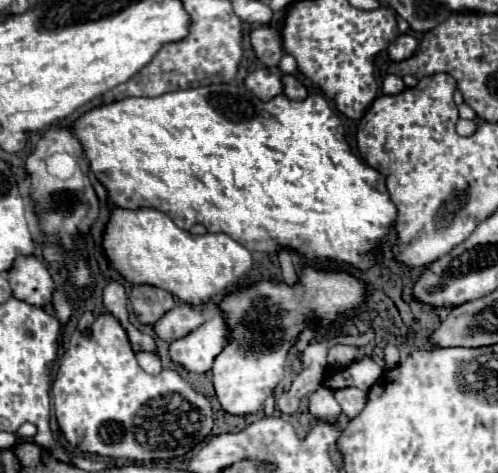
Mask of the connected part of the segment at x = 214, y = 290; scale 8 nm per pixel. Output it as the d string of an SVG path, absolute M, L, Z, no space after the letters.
M110 207L102 249L110 267L116 269L128 283L146 283L166 289L190 305L204 303L212 295L226 295L228 287L238 285L242 275L252 267L250 251L228 235L192 235L190 231L176 227L168 215L146 207Z

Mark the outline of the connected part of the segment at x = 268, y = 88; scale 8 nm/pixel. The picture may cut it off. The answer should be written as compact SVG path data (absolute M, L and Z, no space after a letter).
M254 69L244 79L244 85L262 101L270 101L272 97L282 93L282 81L270 69Z

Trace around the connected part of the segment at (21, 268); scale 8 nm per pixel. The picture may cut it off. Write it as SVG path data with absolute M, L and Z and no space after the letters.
M26 255L26 259L18 259L14 267L6 273L6 279L12 287L16 299L26 301L36 307L44 307L52 301L54 281L46 265L34 255Z

